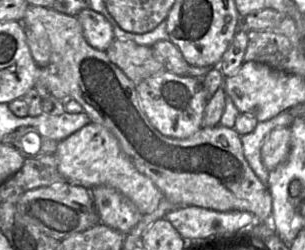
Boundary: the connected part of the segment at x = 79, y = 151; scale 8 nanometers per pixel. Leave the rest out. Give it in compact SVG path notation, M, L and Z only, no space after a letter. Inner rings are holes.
M91 121L59 142L55 155L59 172L65 180L87 189L99 185L110 186L129 198L142 215L154 211L164 198L153 181L136 169L117 138L100 124Z

